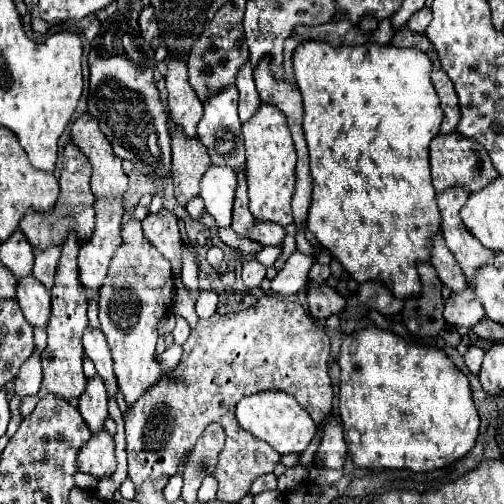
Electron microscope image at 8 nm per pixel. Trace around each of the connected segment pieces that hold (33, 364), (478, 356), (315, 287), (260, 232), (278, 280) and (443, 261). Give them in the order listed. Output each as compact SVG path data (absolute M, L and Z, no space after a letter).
M31 355L29 361L21 367L21 397L23 395L37 395L41 387L41 361L39 355Z
M475 345L469 347L469 351L467 351L467 355L465 355L465 365L467 365L467 369L469 369L473 375L479 375L483 355L485 355L485 351L483 351L481 347L475 347Z
M307 283L307 301L309 313L313 319L327 319L331 315L339 315L345 309L345 299L331 289L327 283Z
M257 221L253 225L253 229L249 231L249 237L261 245L283 245L285 239L285 229L281 225L273 225L273 223L263 223Z
M295 251L285 263L283 271L279 271L277 277L271 281L271 291L283 297L299 293L307 283L307 273L313 263L315 263L315 257Z
M441 233L435 237L435 245L433 245L433 251L431 251L431 265L435 267L441 283L445 287L449 287L453 293L459 293L459 291L467 289L465 275L461 273L461 267L457 265L455 257L449 253Z

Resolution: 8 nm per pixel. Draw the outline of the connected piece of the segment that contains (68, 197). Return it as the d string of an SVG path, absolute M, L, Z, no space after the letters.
M69 143L63 151L63 171L61 171L61 179L59 179L61 193L59 193L59 201L57 201L53 213L29 211L19 223L19 231L25 235L25 239L35 249L47 249L49 245L61 247L67 241L69 233L75 233L79 243L85 243L93 235L93 229L95 229L95 211L93 211L95 197L91 193L89 179L91 179L91 165L89 165L87 157L73 143Z

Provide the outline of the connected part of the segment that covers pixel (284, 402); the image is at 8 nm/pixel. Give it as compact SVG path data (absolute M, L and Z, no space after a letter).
M259 391L243 397L237 403L237 421L245 431L269 443L279 455L303 453L317 433L317 425L313 423L309 413L295 401L293 395L285 391Z

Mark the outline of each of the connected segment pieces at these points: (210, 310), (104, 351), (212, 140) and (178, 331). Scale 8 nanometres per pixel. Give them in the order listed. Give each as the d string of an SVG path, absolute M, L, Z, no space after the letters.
M201 291L199 299L195 303L195 309L197 309L199 319L209 319L217 309L217 293L215 291Z
M87 327L85 335L83 335L83 345L85 345L85 357L89 357L93 361L99 377L105 383L107 395L111 399L115 399L119 387L117 387L117 379L115 379L115 373L113 373L111 351L109 351L109 345L107 345L105 335L101 333L101 329Z
M235 87L223 89L221 93L217 93L217 97L209 97L209 101L203 107L205 107L205 115L199 121L197 133L199 133L199 141L207 147L211 163L245 173L247 165L245 165L245 147L241 137L241 121L237 115L237 89Z
M177 317L177 325L175 325L175 329L173 329L173 339L179 343L179 345L183 345L185 341L187 341L187 337L189 337L189 325L187 325L187 321L183 319L183 317Z

